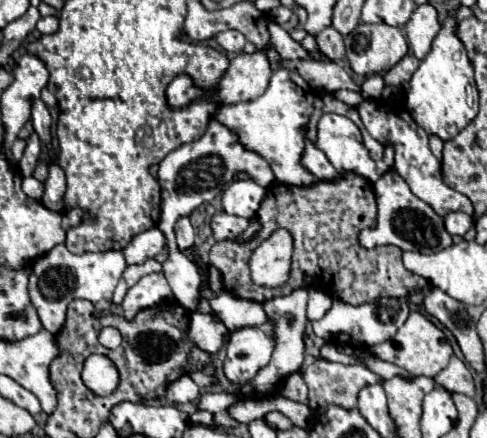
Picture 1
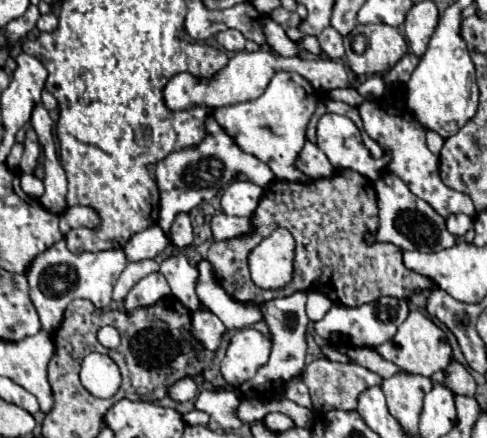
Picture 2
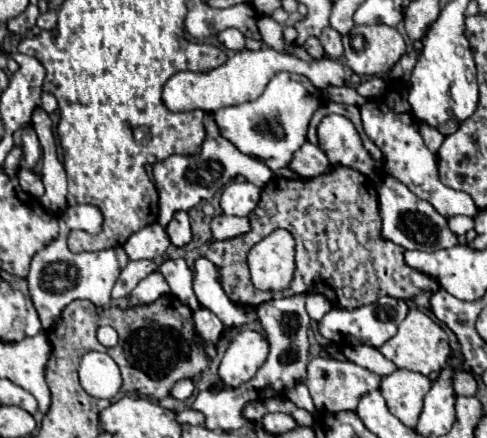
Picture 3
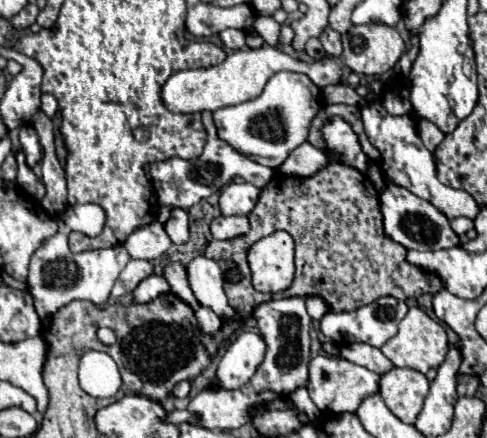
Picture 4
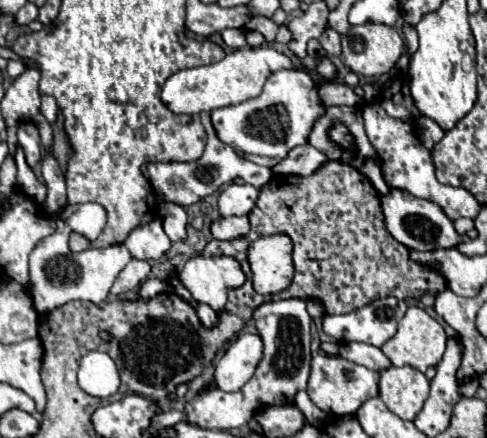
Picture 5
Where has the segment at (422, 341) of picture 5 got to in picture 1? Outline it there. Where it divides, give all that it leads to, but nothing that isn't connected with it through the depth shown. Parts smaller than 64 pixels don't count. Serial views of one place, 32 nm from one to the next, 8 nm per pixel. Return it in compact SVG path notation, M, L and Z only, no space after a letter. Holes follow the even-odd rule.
M410 312L408 320L398 328L396 336L392 340L386 340L384 344L370 348L370 352L382 360L388 360L388 362L408 370L414 376L430 376L432 378L448 366L448 360L452 356L452 346L448 344L444 332L438 326L434 326L422 312Z

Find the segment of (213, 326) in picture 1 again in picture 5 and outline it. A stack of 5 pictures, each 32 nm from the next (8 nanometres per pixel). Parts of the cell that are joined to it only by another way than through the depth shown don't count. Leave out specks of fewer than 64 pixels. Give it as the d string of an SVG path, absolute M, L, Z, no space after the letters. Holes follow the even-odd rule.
M198 304L196 306L196 312L198 312L198 318L202 320L202 324L206 326L206 328L210 328L212 324L216 324L216 312L208 306L208 304Z

